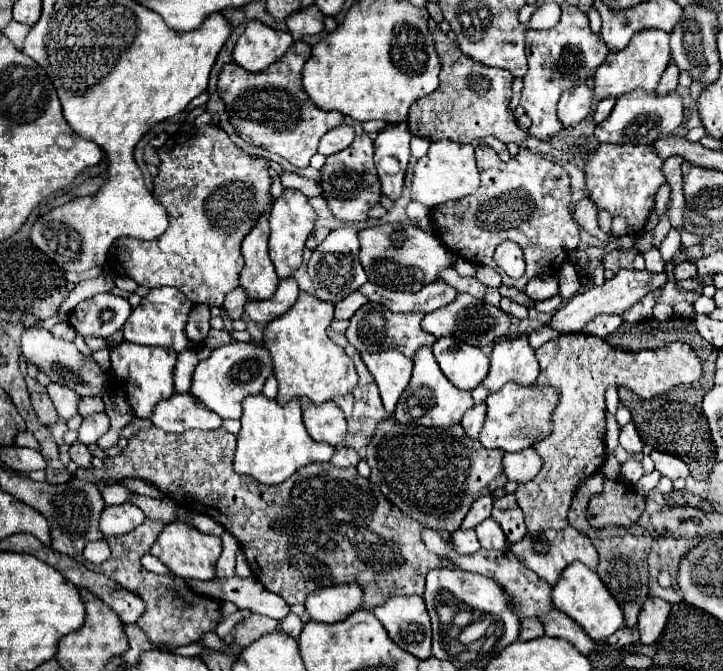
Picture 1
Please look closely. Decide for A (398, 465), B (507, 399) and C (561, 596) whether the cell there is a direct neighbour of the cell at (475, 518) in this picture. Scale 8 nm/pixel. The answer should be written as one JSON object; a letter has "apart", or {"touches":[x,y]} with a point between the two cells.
{"A":{"touches":[470,507]},"B":"apart","C":"apart"}

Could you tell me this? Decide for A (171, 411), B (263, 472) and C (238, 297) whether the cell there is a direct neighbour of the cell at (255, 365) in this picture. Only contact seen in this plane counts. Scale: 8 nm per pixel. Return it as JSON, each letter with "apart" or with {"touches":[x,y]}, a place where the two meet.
{"A":{"touches":[205,406]},"B":{"touches":[244,399]},"C":"apart"}

